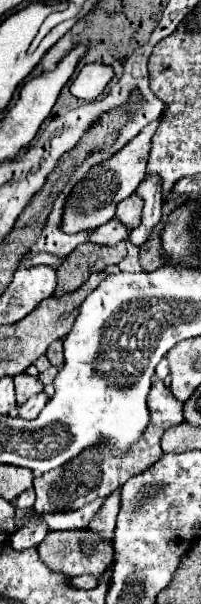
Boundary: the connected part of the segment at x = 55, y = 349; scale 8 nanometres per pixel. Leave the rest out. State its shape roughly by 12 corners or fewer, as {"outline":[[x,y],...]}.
{"outline":[[62,341],[48,347],[46,357],[52,365],[62,365]]}

